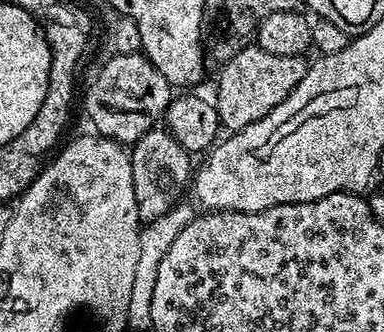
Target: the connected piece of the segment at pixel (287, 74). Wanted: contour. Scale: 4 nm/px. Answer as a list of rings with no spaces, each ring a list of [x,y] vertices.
[[[258,44],[245,47],[232,59],[222,63],[219,74],[219,87],[213,93],[213,101],[219,113],[219,125],[224,131],[234,132],[269,116],[281,100],[285,100],[301,84],[305,76],[308,59],[302,54],[297,56],[273,56]]]

